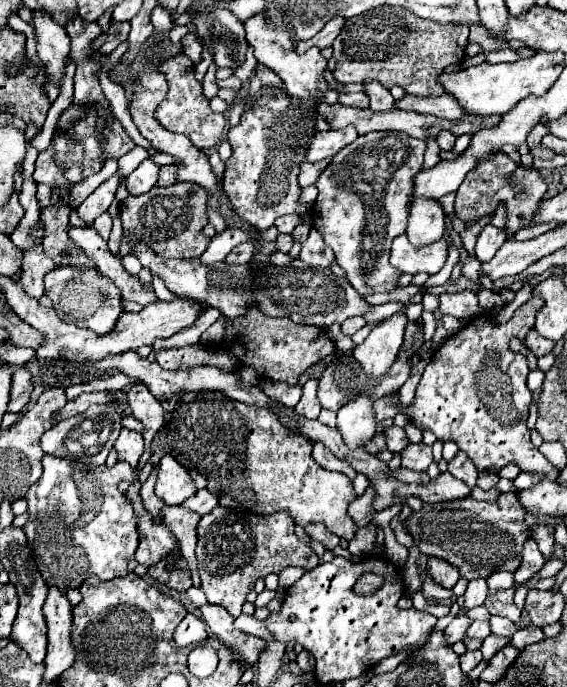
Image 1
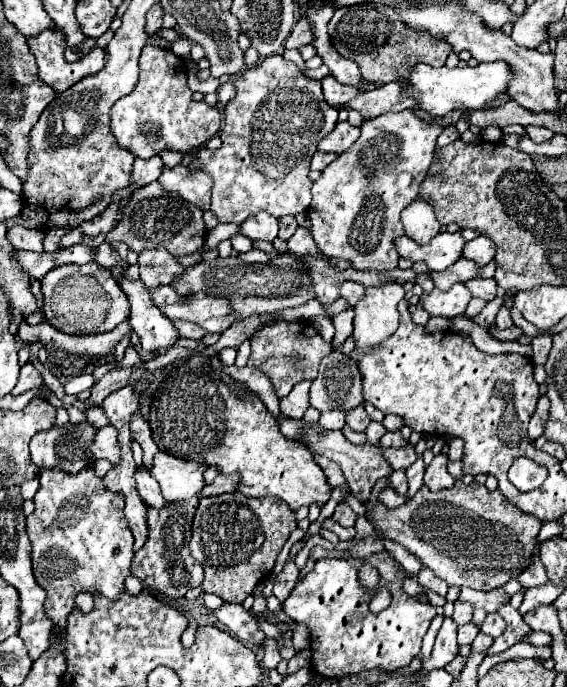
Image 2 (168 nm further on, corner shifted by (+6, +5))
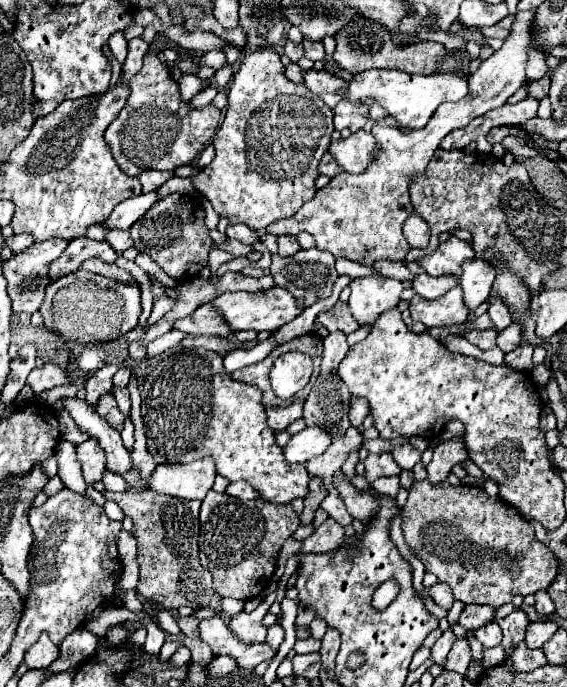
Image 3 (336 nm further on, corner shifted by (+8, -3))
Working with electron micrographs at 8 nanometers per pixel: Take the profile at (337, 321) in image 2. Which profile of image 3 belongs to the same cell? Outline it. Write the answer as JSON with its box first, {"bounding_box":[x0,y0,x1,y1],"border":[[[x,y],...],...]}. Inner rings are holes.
{"bounding_box":[320,332,348,372],"border":[[[330,332],[324,338],[324,352],[320,372],[336,372],[344,356],[348,354],[348,342],[342,332]]]}

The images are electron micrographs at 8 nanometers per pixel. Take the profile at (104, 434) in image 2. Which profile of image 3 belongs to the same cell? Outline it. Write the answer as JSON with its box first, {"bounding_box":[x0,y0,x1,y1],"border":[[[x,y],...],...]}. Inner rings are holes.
{"bounding_box":[76,440,106,484],"border":[[[86,440],[80,446],[76,446],[76,456],[82,466],[82,476],[88,484],[100,482],[102,474],[106,472],[106,456],[100,452],[100,446],[96,440]]]}

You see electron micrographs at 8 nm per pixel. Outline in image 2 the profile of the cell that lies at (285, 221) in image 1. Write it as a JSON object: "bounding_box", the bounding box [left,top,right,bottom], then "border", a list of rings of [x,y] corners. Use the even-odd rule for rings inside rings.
{"bounding_box":[240,212,278,242],"border":[[[258,212],[256,216],[250,216],[250,220],[240,224],[240,234],[256,240],[268,240],[272,242],[278,234],[278,218],[270,216],[268,212]]]}

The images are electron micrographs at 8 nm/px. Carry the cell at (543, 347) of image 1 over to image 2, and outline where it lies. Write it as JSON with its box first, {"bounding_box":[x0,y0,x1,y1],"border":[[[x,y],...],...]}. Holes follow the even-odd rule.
{"bounding_box":[490,326,522,342],"border":[[[512,326],[512,328],[508,328],[508,330],[498,330],[498,328],[494,328],[494,330],[490,330],[490,334],[492,334],[494,338],[498,338],[498,340],[502,340],[502,342],[514,342],[514,340],[520,340],[520,338],[522,338],[522,330],[516,328],[516,326]]]}

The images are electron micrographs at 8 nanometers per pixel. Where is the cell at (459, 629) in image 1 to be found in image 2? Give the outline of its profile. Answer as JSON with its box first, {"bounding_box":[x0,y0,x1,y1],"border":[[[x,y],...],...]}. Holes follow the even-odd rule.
{"bounding_box":[452,602,474,626],"border":[[[456,602],[456,604],[454,604],[452,620],[454,620],[458,626],[462,626],[462,624],[466,624],[466,622],[472,620],[472,612],[474,612],[474,608],[472,608],[470,604],[466,604],[466,602]]]}

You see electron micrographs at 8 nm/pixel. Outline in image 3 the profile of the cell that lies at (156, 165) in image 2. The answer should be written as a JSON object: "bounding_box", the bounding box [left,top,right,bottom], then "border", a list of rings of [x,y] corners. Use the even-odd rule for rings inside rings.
{"bounding_box":[138,170,174,192],"border":[[[148,170],[148,172],[142,172],[138,178],[140,178],[140,184],[142,184],[142,192],[152,192],[152,190],[158,190],[172,176],[174,176],[174,172]]]}

